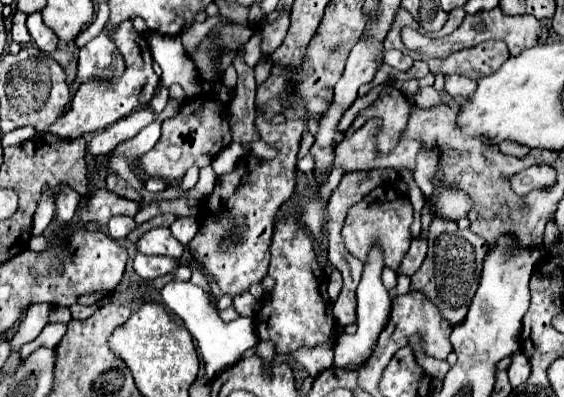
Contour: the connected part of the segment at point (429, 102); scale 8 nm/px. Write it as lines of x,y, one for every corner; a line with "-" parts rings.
433,86
419,88
418,91
414,94
415,105
420,108
430,108
433,104
449,104
453,98
451,94
447,94
445,90
443,92
437,92

